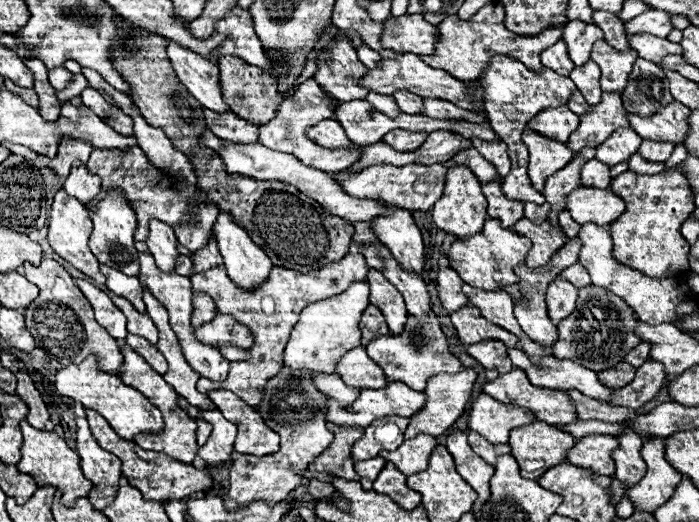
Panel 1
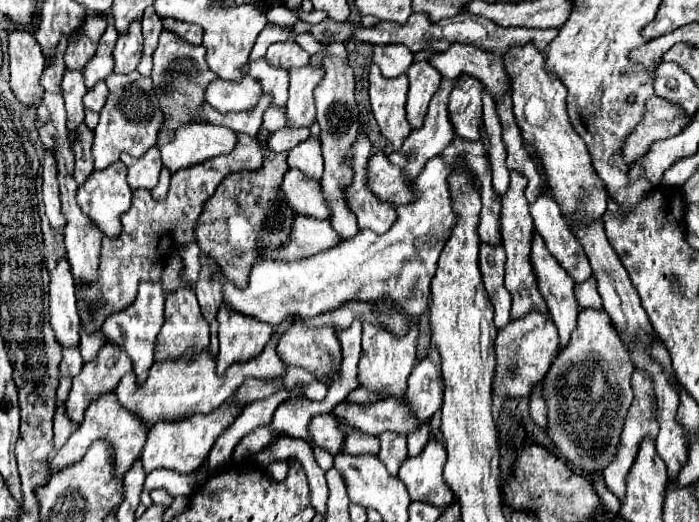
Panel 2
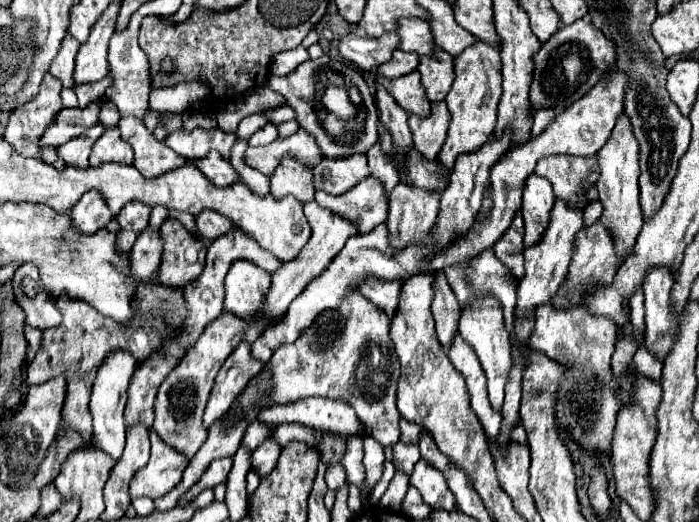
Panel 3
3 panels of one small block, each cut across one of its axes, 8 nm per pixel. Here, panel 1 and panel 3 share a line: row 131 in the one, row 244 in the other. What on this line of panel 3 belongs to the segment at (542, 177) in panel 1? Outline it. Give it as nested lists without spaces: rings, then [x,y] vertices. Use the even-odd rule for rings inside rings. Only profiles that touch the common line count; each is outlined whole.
[[[530,174],[522,192],[522,216],[524,216],[524,246],[532,246],[540,240],[548,226],[548,214],[554,204],[554,192],[546,178]]]

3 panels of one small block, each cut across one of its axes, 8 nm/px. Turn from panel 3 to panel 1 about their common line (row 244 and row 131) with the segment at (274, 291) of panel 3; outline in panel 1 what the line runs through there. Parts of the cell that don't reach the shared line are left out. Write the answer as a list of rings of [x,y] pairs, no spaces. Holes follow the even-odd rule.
[[[322,120],[316,126],[306,128],[306,136],[324,148],[350,148],[352,142],[346,138],[342,126],[336,120]]]

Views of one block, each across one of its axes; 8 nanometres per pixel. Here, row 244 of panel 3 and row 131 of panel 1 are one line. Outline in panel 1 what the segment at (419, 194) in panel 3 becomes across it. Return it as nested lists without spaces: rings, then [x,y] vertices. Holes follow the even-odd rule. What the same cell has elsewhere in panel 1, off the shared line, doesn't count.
[[[392,130],[392,132],[386,134],[384,142],[386,142],[390,148],[398,150],[398,152],[414,152],[414,150],[418,150],[418,148],[424,144],[426,136],[428,136],[428,134],[422,134],[422,132]]]

